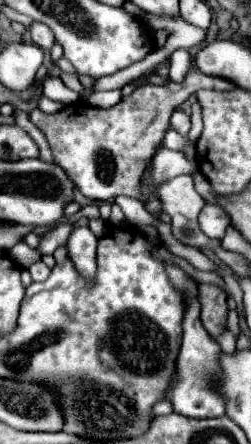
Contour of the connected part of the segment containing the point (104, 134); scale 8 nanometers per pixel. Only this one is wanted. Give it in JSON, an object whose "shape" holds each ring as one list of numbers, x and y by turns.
{"shape":[[192,70,186,74,182,84,170,82,168,86,142,84,130,96,122,98,116,106,110,108,94,108,86,102,68,104,56,114,44,114,34,108,30,112,30,120,46,134,46,140,54,152,54,160,58,166,66,170,76,188,90,200,108,200,116,196,132,196,140,198,138,184,140,172,154,156,158,144,164,138,166,128,170,126,170,114,176,106,180,106,190,94,200,88,226,90,234,88,224,78,206,76,200,70]]}

